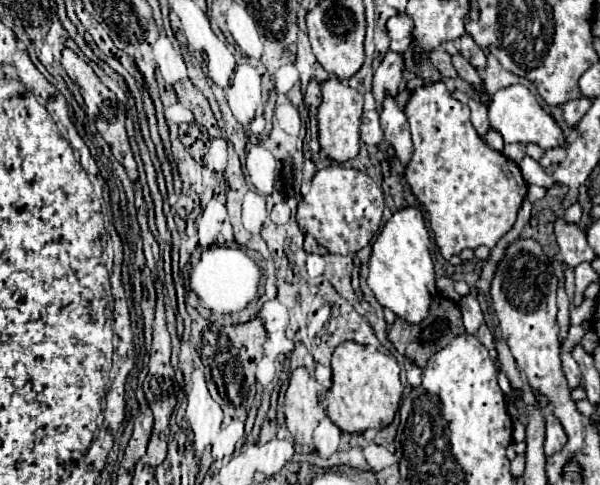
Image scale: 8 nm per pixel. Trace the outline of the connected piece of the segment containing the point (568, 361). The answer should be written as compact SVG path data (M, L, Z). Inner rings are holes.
M563 352L561 358L563 358L563 372L565 372L565 378L567 378L569 388L577 388L577 386L581 384L581 370L579 370L579 364L577 364L575 358L571 356L571 352Z

